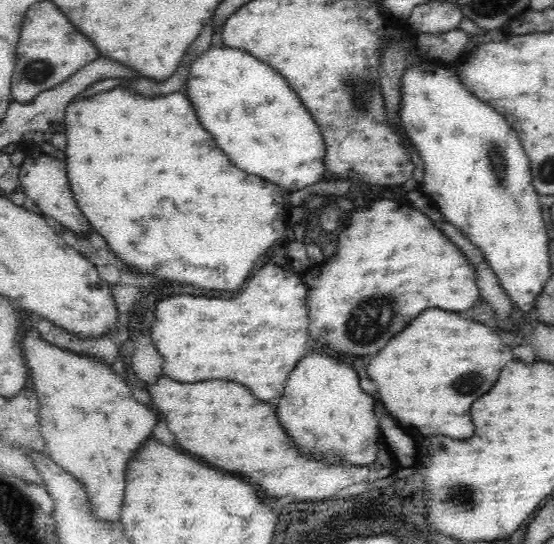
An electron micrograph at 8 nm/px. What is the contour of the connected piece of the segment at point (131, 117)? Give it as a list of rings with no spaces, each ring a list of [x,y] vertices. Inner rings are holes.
[[[115,87],[89,99],[75,99],[67,107],[64,121],[69,137],[66,174],[79,210],[131,270],[205,289],[235,291],[251,275],[259,255],[284,237],[289,217],[285,191],[233,167],[215,139],[199,127],[186,93],[145,97]],[[163,195],[173,197],[175,203],[159,203]]]

